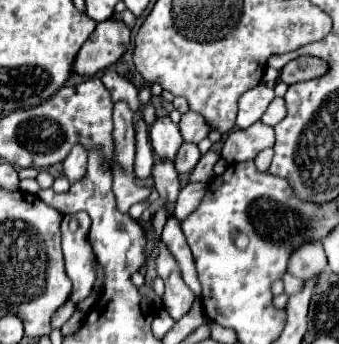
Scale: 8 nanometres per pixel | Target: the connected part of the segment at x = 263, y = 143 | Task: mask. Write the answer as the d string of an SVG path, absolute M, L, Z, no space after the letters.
M258 121L244 131L228 133L222 145L222 157L228 163L240 163L240 161L254 159L262 149L268 147L274 147L274 129Z

